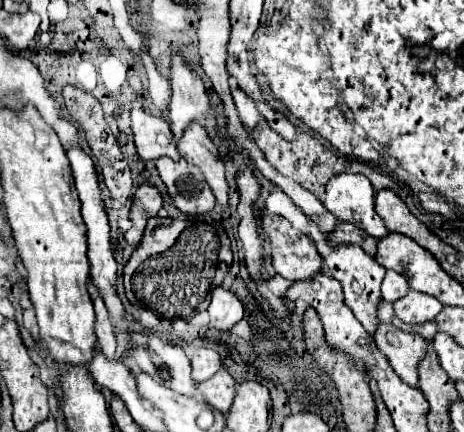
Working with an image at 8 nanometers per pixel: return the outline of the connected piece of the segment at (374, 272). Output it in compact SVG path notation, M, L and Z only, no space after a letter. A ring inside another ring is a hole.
M330 245L330 249L318 249L318 253L324 257L324 267L328 269L328 273L342 283L344 303L352 309L356 319L372 335L378 321L376 311L378 311L378 301L380 301L380 283L384 279L386 269L380 267L380 263L376 263L372 255L364 253L364 249L356 245L336 245L336 247Z

